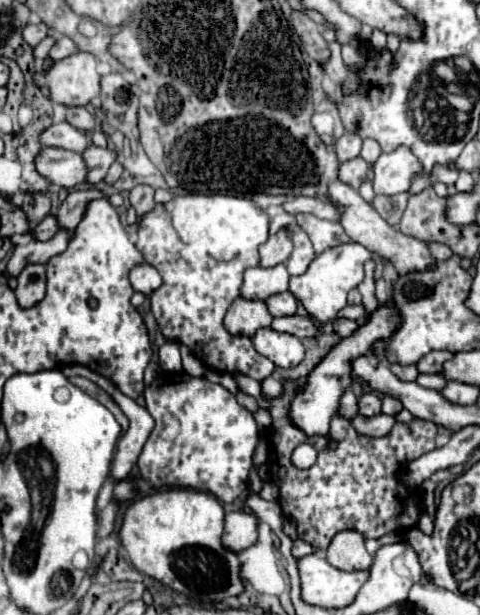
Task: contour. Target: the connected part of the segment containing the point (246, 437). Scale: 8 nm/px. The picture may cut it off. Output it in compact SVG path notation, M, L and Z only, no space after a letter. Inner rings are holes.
M159 373L151 385L145 387L145 403L149 415L155 419L155 429L151 431L137 467L151 487L189 487L203 493L211 493L221 503L233 503L247 487L247 477L251 469L251 457L259 441L259 429L253 413L241 407L225 387L211 383L205 377L191 377L187 373Z

